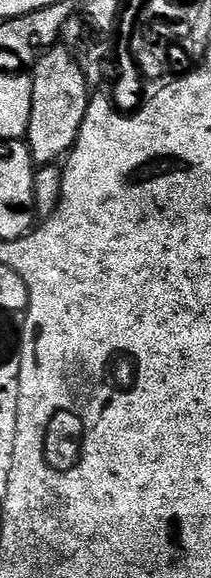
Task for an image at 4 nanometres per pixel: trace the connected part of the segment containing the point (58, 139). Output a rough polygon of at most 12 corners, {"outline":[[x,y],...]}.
{"outline":[[69,48],[32,64],[34,164],[73,150],[89,112],[90,80]]}

